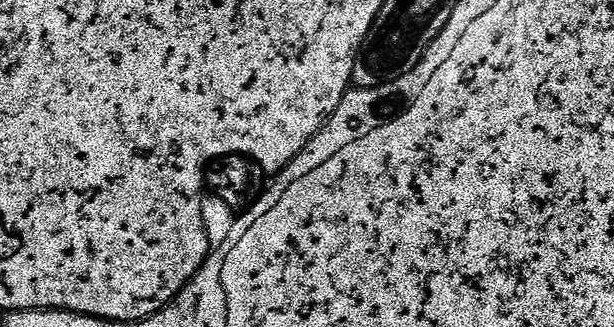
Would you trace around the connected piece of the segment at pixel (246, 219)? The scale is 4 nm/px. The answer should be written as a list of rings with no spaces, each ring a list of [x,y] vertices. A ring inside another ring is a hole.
[[[218,152],[218,156],[210,156],[210,160],[202,164],[198,216],[202,216],[202,236],[206,236],[206,260],[221,253],[225,244],[226,247],[233,245],[236,238],[262,219],[272,197],[283,191],[280,174],[287,172],[293,161],[286,160],[286,164],[278,164],[278,168],[266,168],[262,156],[254,156],[254,152]]]

